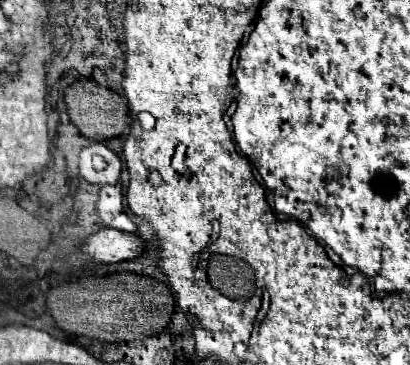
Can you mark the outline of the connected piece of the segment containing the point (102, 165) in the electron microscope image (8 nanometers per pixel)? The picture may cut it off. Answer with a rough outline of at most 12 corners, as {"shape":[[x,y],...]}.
{"shape":[[103,143],[81,151],[79,173],[89,183],[115,185],[119,157]]}

